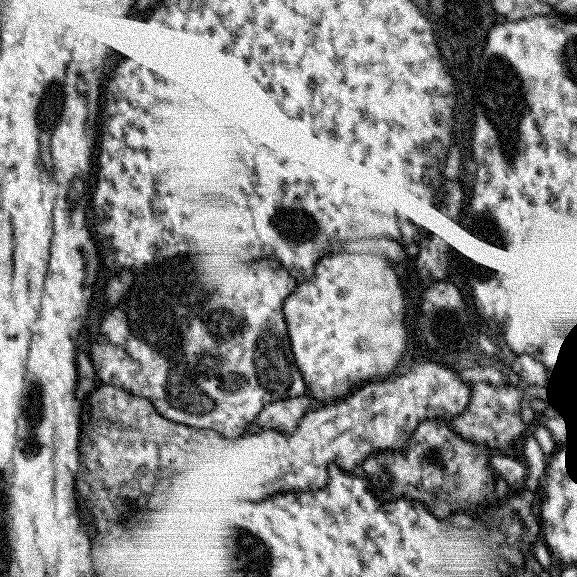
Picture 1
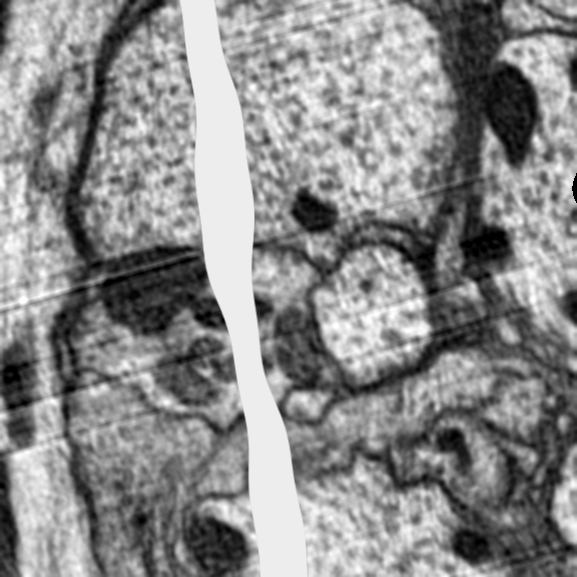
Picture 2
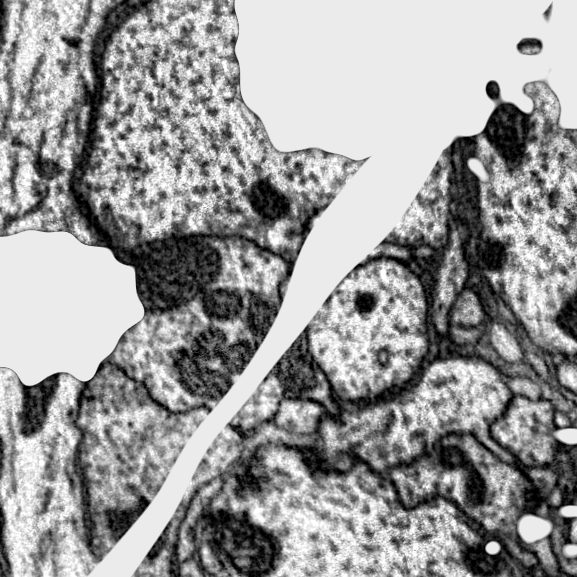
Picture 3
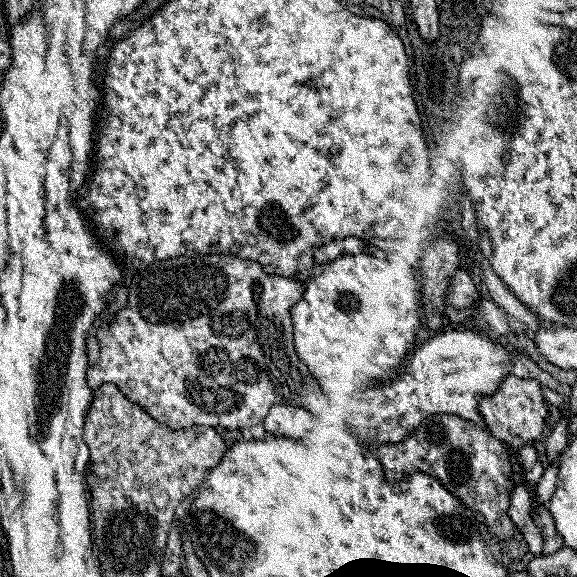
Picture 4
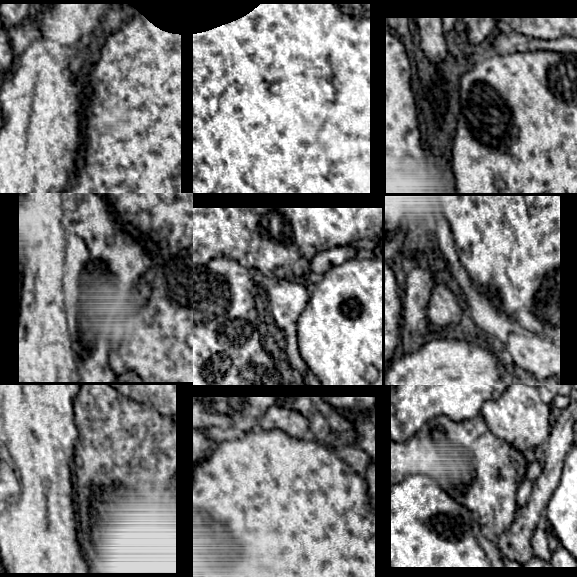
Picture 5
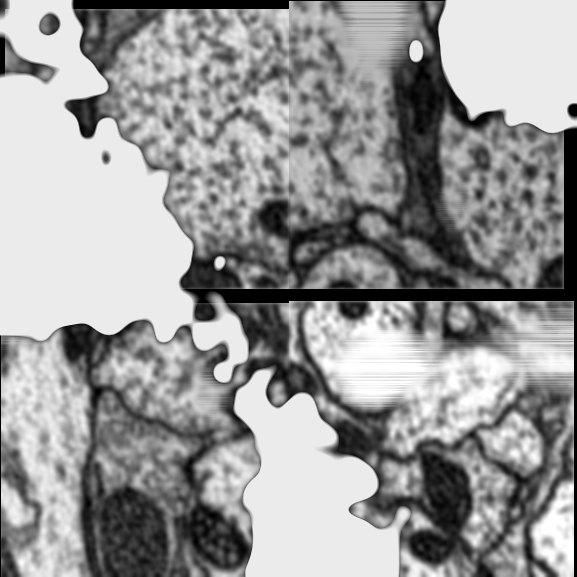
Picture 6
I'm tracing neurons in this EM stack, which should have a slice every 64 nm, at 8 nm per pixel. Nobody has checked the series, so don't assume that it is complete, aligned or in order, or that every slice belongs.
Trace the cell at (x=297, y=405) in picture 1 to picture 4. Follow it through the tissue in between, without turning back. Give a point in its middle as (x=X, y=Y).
(x=284, y=420)

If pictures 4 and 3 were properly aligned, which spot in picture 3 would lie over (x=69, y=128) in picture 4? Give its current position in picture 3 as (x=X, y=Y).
(x=63, y=109)

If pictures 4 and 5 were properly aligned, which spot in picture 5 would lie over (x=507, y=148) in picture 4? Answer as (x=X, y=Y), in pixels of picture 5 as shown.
(x=502, y=175)

